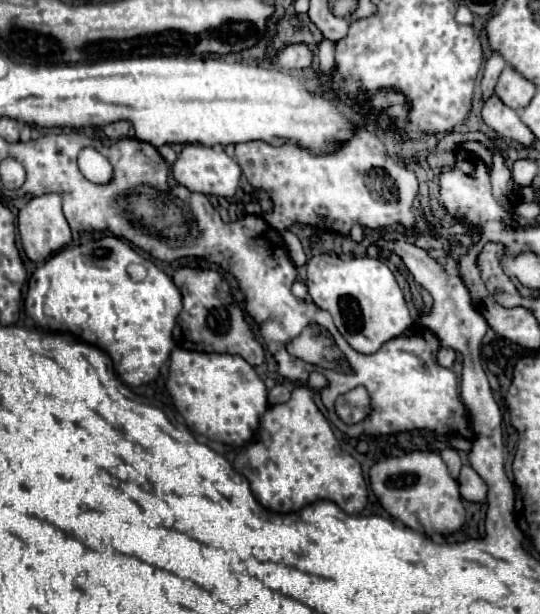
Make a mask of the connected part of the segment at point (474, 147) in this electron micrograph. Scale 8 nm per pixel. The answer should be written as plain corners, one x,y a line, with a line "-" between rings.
463,142
461,148
465,148
467,152
475,154
479,160
483,160
491,168
491,154
487,154
487,146
483,146
481,142

